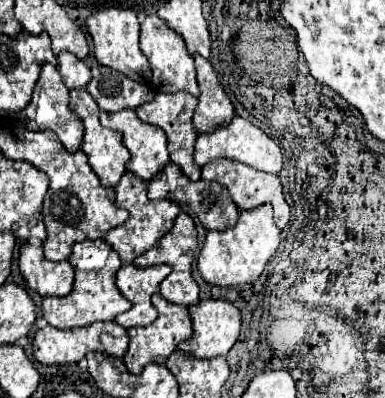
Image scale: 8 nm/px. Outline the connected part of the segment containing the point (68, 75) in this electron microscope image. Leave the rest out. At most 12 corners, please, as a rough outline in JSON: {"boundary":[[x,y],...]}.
{"boundary":[[60,53],[58,71],[68,89],[82,89],[92,73],[72,53]]}

